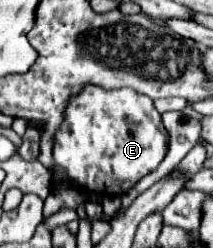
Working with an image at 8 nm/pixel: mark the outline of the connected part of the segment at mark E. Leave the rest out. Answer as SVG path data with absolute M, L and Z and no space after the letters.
M86 86L80 96L70 100L64 122L54 138L54 162L60 174L68 176L89 193L122 196L140 178L158 168L168 152L168 134L152 100L134 90L102 90L100 86Z

